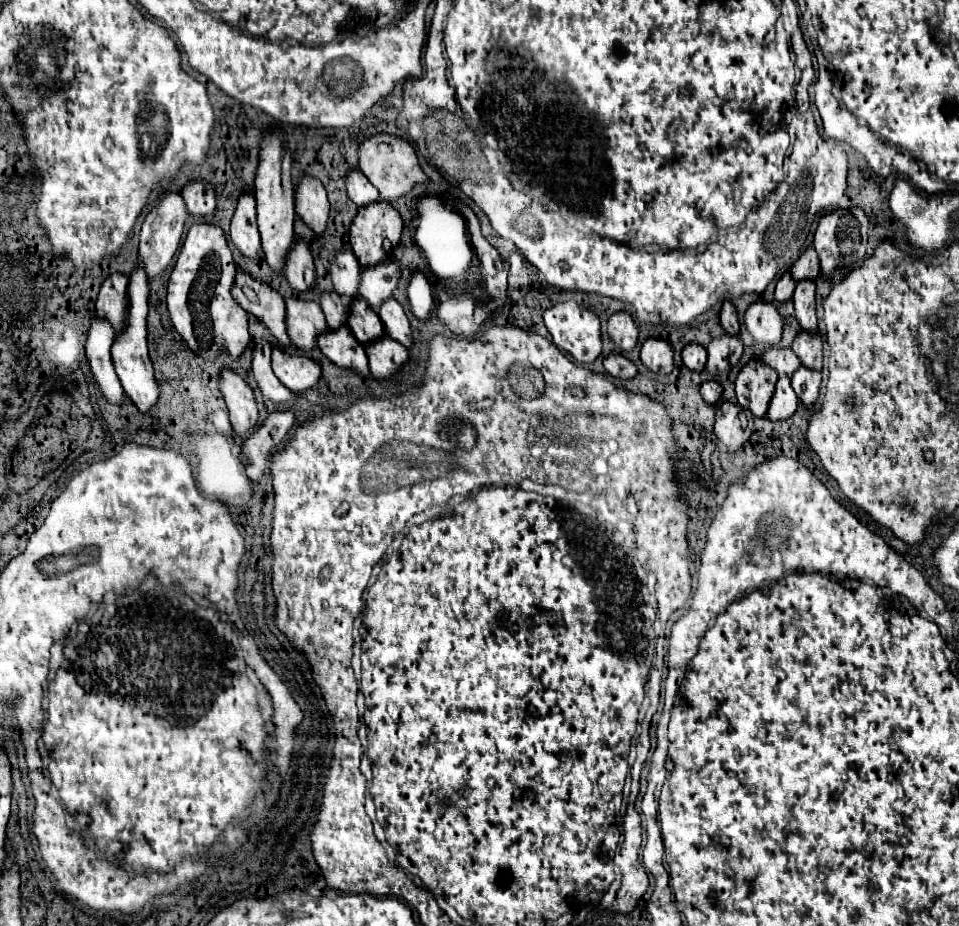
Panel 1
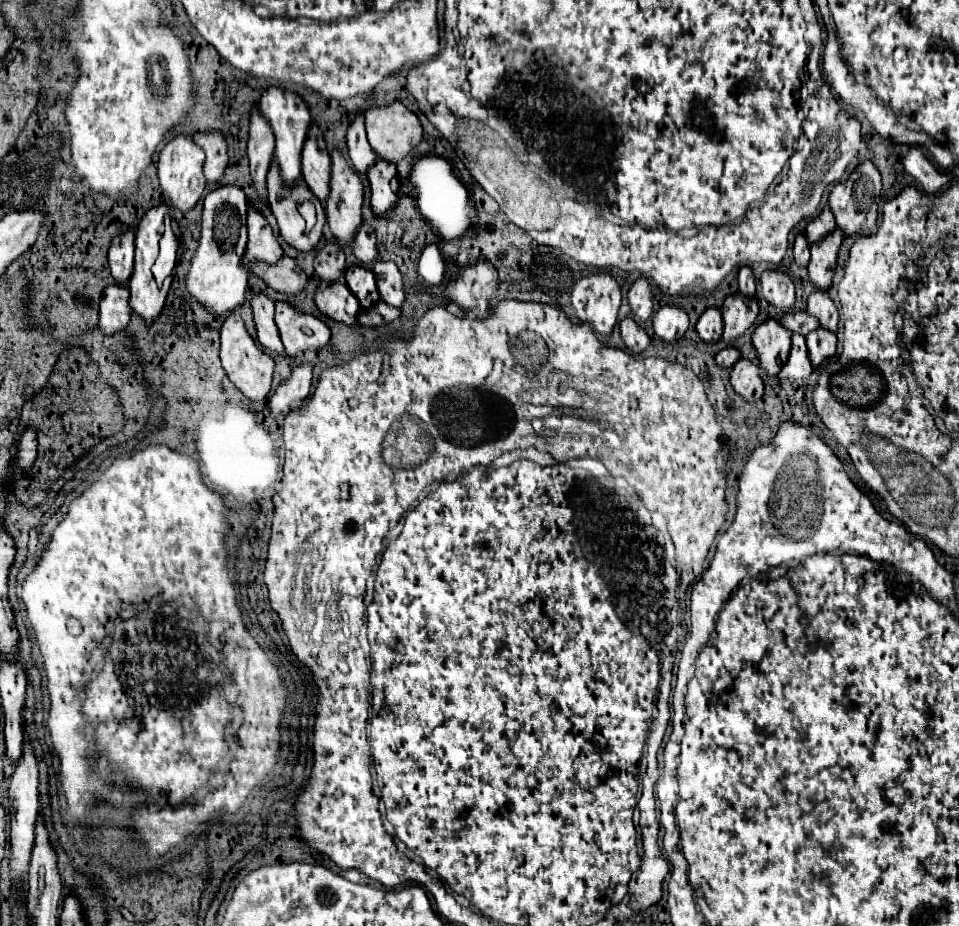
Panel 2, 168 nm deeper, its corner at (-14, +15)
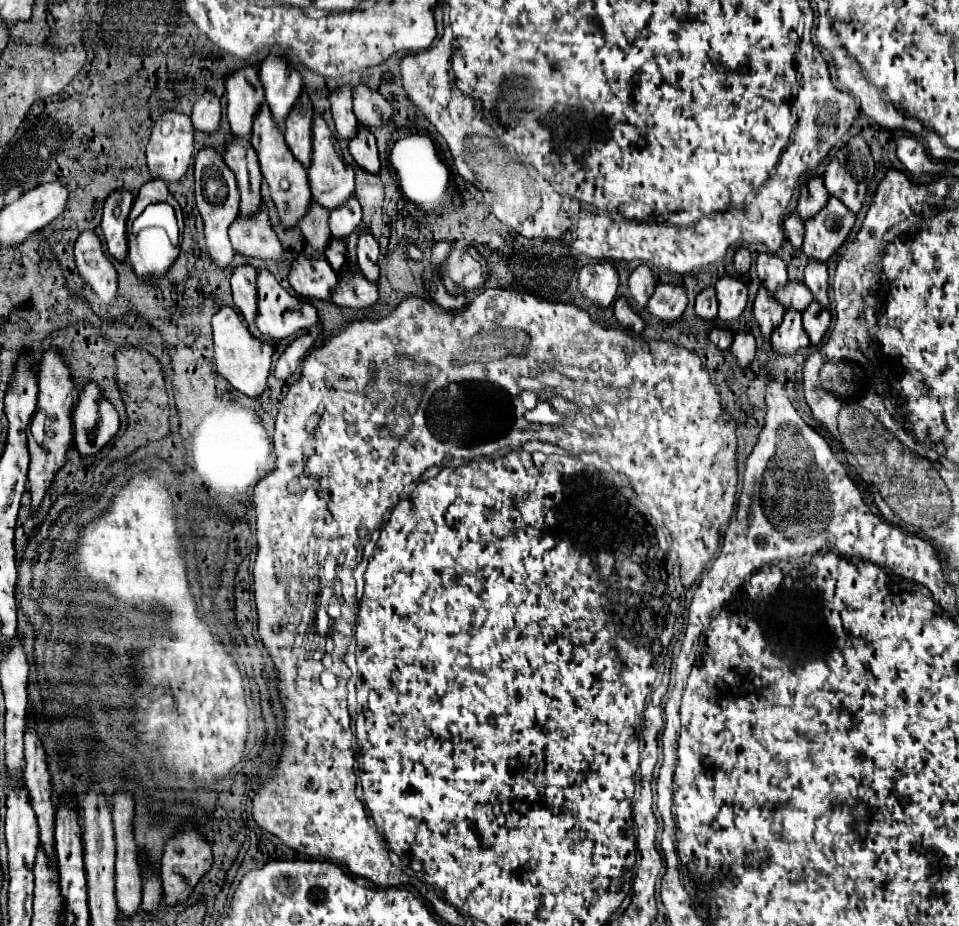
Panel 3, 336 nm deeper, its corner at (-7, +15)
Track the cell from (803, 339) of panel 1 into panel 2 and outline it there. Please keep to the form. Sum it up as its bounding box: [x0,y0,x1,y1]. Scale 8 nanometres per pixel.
[807,291,839,333]

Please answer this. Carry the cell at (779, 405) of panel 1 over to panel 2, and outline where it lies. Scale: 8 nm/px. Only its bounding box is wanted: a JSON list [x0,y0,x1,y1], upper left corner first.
[779,335,813,381]

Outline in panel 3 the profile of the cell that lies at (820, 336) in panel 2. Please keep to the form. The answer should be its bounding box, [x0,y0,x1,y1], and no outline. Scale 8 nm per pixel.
[802,301,830,345]

